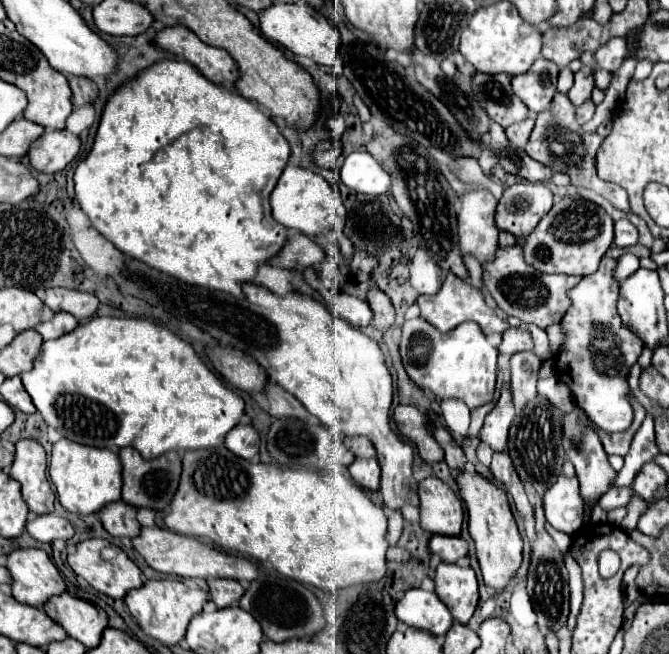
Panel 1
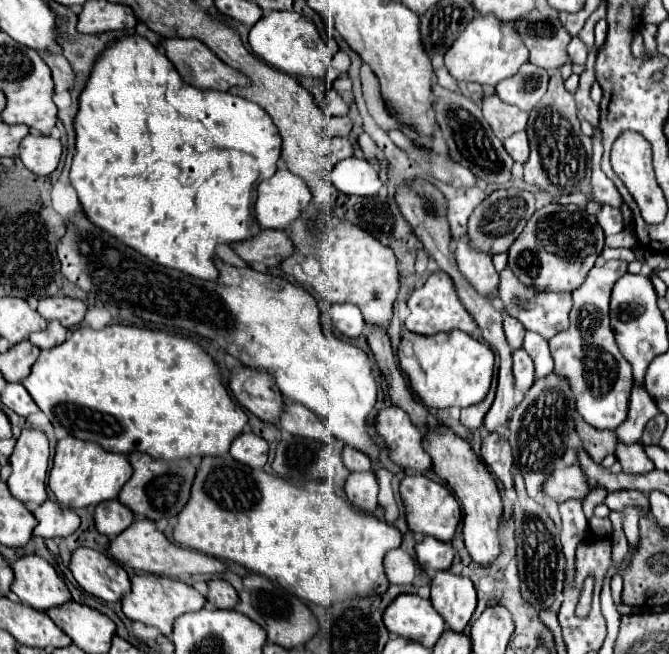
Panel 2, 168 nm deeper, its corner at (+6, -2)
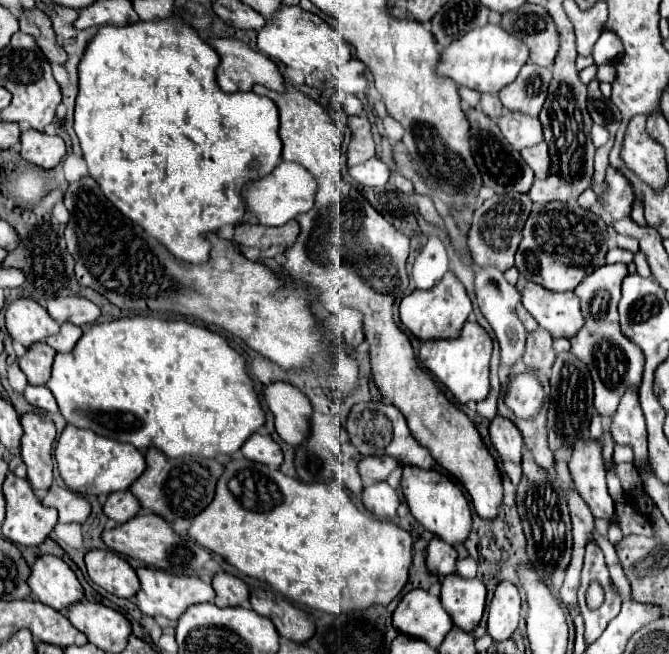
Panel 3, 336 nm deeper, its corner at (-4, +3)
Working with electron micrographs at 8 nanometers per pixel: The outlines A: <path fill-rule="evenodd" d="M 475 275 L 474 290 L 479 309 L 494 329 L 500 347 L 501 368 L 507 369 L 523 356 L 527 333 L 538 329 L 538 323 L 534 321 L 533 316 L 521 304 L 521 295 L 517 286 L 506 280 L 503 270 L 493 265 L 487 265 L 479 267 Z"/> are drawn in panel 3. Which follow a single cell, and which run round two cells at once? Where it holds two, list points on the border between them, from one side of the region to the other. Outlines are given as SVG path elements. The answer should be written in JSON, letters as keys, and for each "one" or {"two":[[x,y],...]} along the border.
{"A":{"two":[[520,303],[514,310],[527,332]]}}

